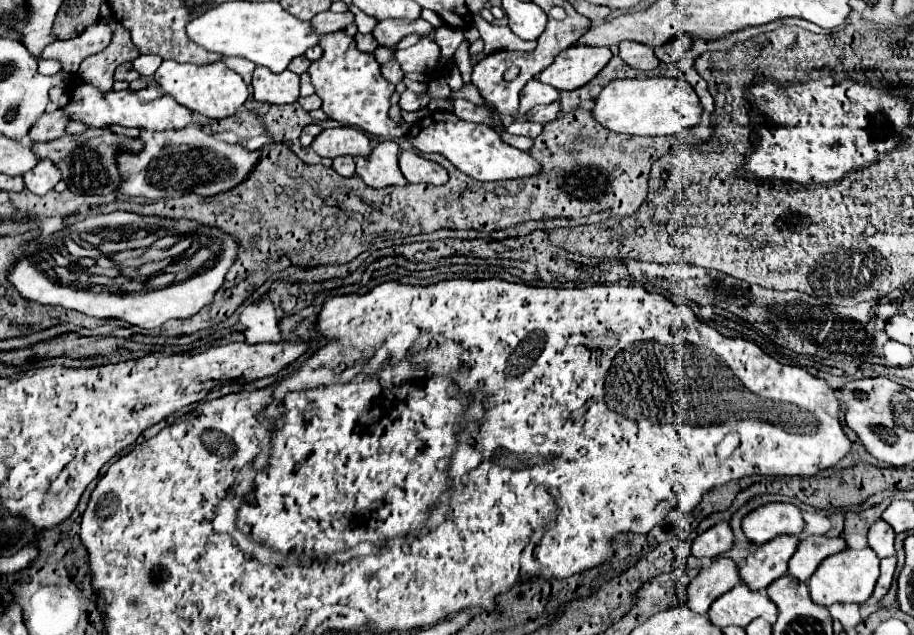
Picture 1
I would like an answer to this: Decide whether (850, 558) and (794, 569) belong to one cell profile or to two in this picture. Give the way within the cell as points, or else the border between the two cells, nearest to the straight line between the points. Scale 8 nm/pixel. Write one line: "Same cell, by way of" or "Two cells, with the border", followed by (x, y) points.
Two cells, with the border (807, 583), (811, 575), (815, 573), (817, 567), (821, 564), (821, 561), (833, 556), (835, 553), (844, 551), (848, 547)

